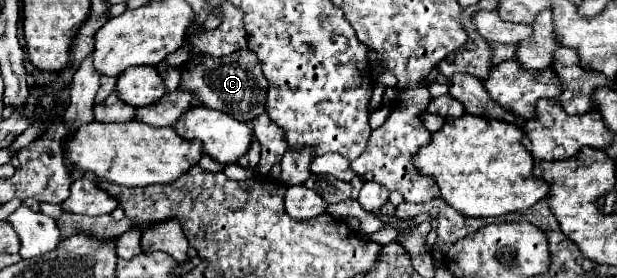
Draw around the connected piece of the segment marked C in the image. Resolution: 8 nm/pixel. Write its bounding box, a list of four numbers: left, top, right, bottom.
[179,49,265,121]

